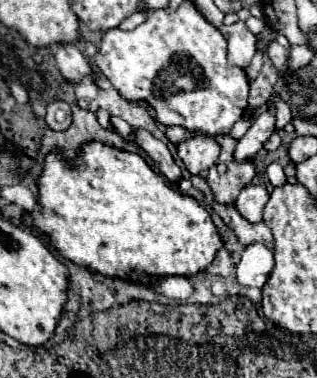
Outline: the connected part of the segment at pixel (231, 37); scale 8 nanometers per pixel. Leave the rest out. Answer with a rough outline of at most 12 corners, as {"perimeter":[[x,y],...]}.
{"perimeter":[[244,21],[222,25],[228,61],[246,69],[256,51],[256,35]]}

